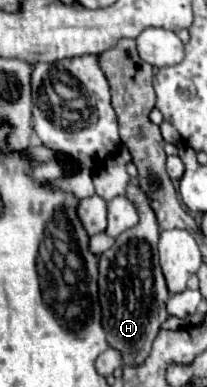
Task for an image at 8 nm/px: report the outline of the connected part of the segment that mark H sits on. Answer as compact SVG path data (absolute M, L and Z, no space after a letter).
M128 184L124 196L134 204L134 208L138 208L140 222L120 234L116 238L116 244L100 256L98 302L102 308L102 328L106 332L108 346L122 354L124 366L138 366L146 362L146 356L150 356L154 336L158 336L162 324L168 318L166 300L170 294L166 290L166 282L158 264L156 244L160 238L160 226L150 206L150 196L146 196L146 192L142 192L142 188L136 184Z

